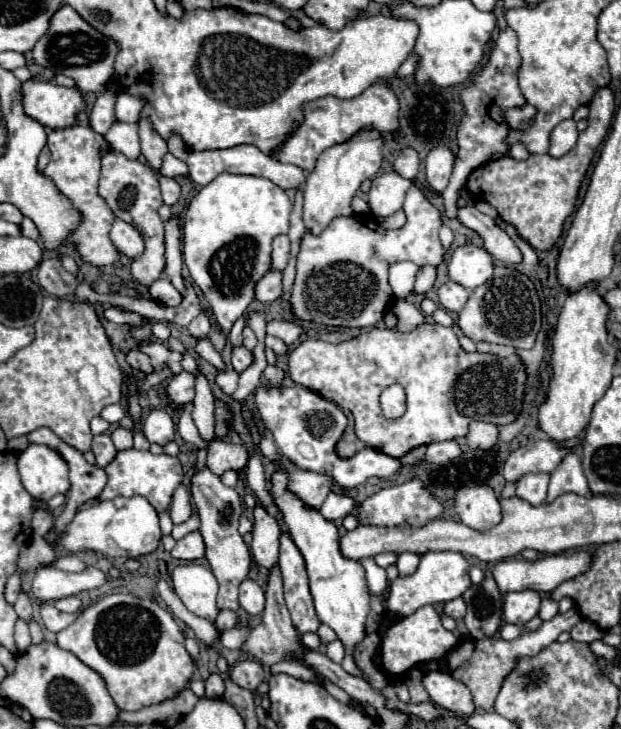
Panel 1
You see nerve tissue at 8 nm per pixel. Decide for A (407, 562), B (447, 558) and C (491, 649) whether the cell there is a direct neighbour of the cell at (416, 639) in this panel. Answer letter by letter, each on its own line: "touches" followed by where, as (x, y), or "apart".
A: apart
B: touches (418, 608)
C: touches (452, 648)

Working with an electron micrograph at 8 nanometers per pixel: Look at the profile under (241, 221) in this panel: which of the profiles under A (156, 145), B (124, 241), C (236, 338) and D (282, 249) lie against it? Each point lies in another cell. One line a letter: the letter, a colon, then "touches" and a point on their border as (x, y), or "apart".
A: apart
B: apart
C: touches (234, 323)
D: touches (271, 247)

